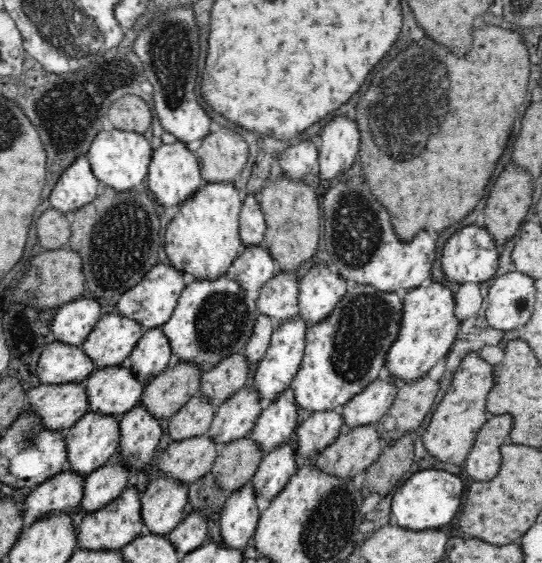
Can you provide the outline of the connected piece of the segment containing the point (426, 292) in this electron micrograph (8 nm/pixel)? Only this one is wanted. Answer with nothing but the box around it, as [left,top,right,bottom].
[386,282,461,383]

